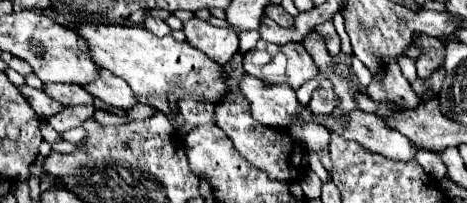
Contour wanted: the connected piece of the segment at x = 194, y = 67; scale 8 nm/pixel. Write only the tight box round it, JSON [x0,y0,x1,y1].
[73,20,229,102]

